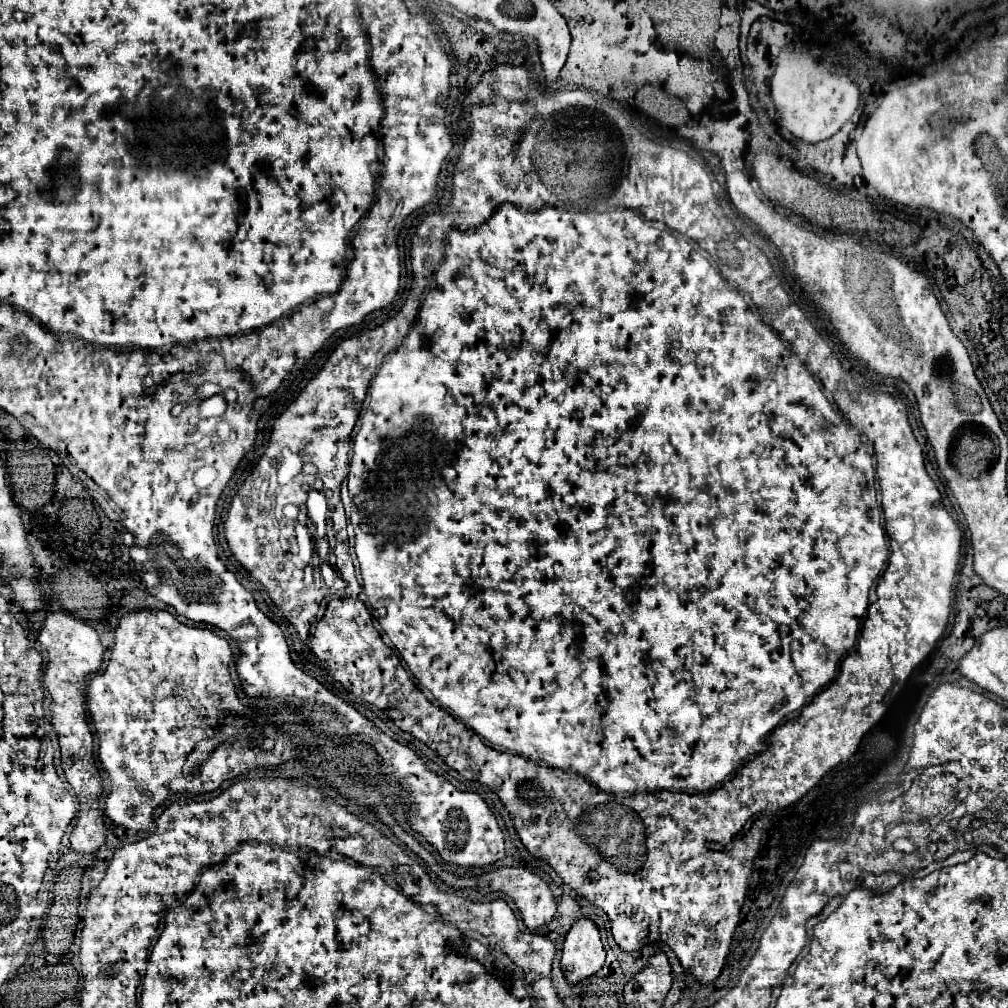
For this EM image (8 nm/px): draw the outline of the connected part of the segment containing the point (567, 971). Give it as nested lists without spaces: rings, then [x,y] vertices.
[[[581,918],[577,920],[563,944],[561,970],[569,984],[579,984],[581,980],[597,974],[605,964],[605,948],[601,944],[601,936],[597,926]]]

